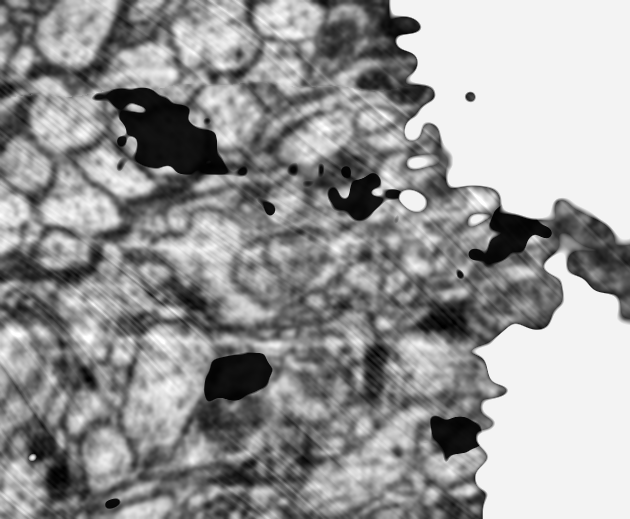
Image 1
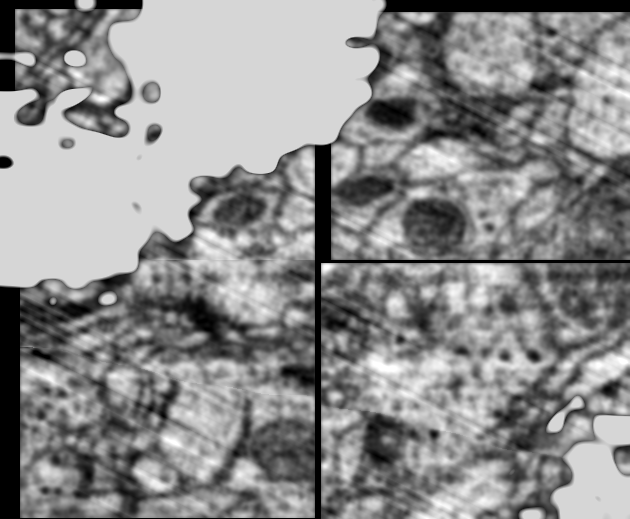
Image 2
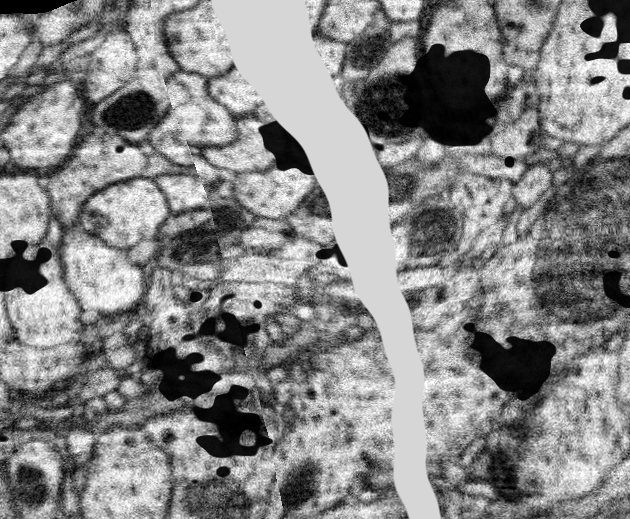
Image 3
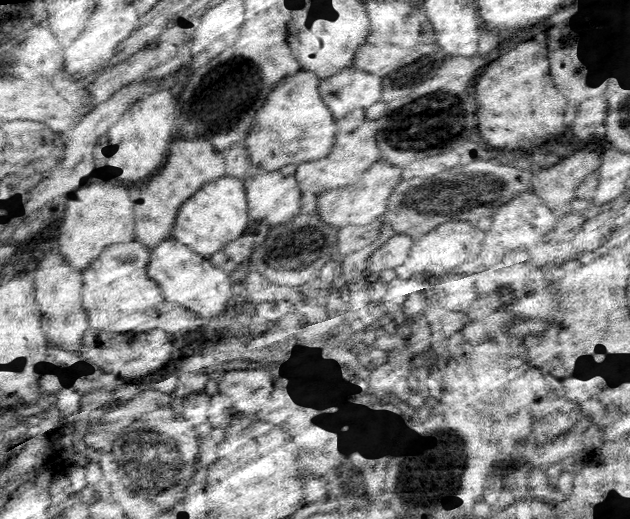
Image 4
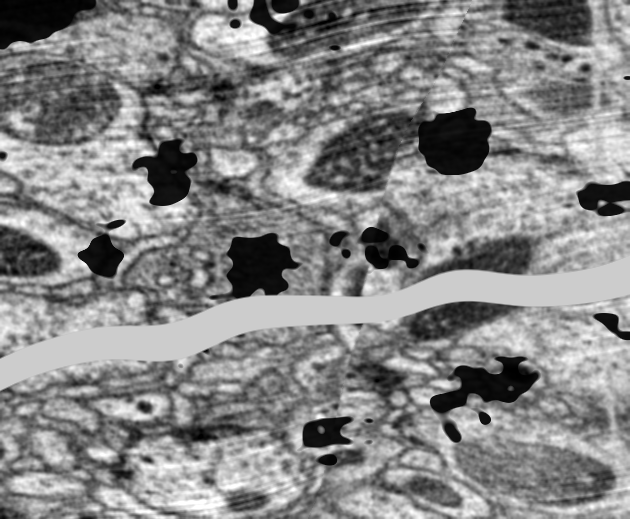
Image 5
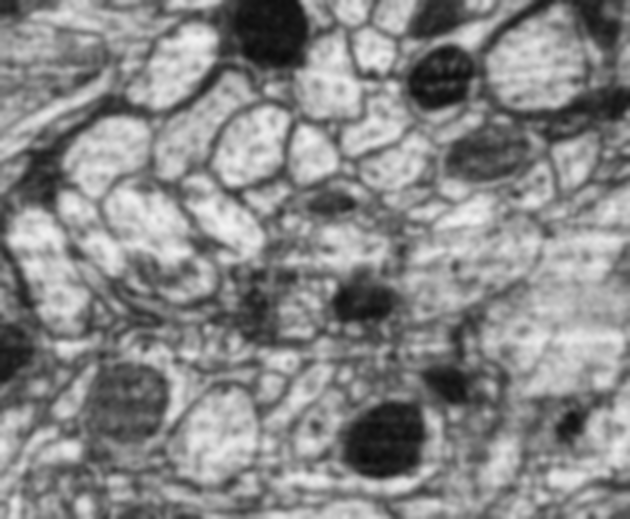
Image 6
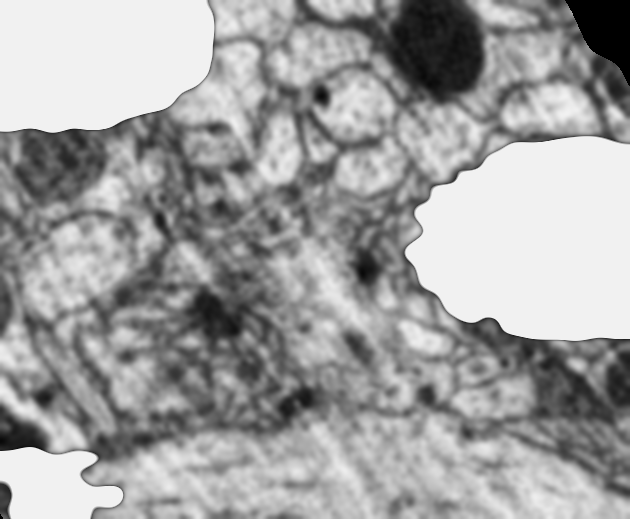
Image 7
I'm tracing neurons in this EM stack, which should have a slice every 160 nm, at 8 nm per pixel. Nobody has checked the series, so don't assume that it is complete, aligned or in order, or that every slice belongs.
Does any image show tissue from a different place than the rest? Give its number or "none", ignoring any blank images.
5

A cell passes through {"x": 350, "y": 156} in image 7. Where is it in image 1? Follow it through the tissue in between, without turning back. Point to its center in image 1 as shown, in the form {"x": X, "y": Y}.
{"x": 234, "y": 114}

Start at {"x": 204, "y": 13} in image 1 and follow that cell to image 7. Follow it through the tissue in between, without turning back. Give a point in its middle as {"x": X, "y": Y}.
{"x": 441, "y": 140}

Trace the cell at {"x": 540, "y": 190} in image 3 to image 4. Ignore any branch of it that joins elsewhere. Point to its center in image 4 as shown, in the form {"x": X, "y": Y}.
{"x": 616, "y": 168}

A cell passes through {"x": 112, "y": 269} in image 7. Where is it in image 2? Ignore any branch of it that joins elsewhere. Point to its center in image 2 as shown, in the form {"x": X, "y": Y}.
{"x": 206, "y": 416}

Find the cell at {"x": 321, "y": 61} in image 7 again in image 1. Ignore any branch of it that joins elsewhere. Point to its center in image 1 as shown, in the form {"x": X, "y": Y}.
{"x": 139, "y": 75}

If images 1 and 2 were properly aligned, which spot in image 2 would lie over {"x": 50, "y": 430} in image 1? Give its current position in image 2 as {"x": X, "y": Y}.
{"x": 82, "y": 442}

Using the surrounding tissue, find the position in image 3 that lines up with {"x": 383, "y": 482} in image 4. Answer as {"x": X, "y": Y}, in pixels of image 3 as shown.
{"x": 255, "y": 514}

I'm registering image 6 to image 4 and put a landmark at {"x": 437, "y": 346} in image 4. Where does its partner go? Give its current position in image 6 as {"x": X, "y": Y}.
{"x": 397, "y": 318}

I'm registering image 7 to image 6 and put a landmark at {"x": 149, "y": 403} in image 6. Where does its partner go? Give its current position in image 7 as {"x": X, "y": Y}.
{"x": 72, "y": 167}

